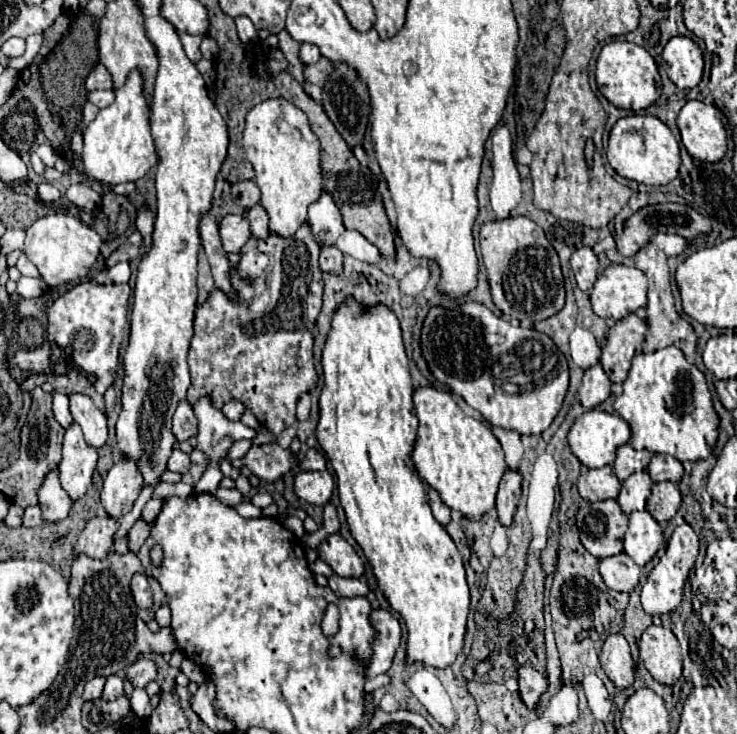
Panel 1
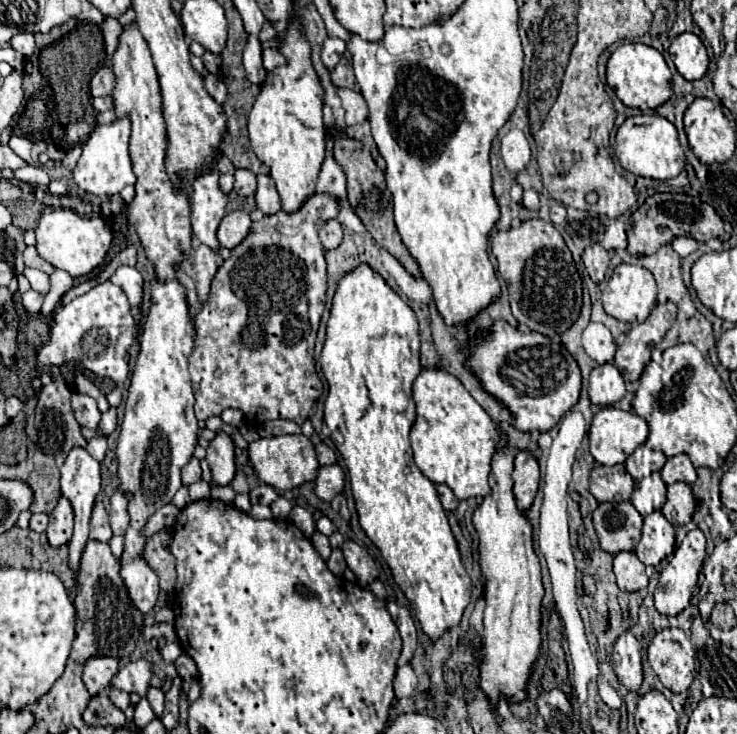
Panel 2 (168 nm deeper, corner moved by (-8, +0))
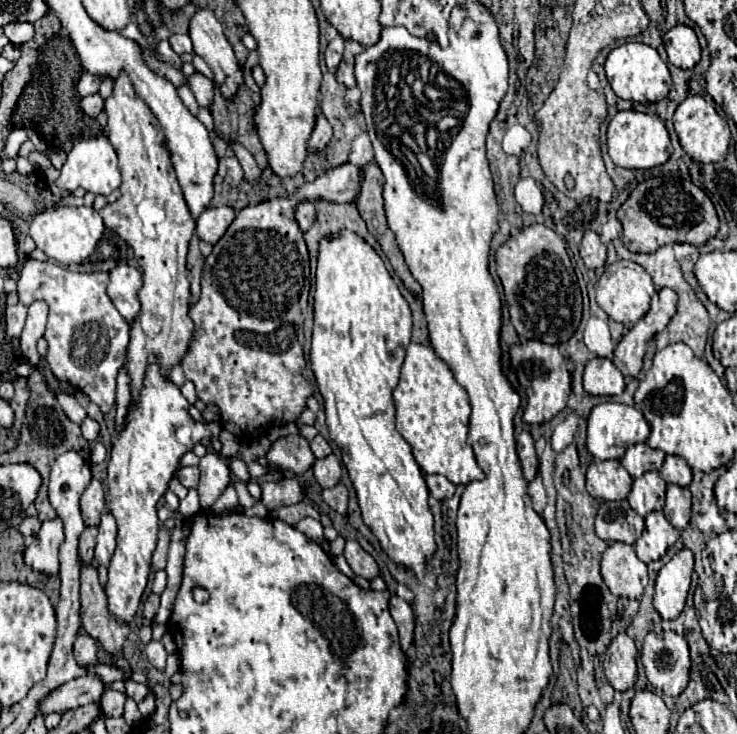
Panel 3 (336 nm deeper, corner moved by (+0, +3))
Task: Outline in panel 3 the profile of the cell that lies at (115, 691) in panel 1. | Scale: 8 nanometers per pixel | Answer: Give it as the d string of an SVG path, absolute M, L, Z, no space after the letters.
M106 688L102 698L100 698L100 706L102 706L102 712L106 716L122 716L124 702L126 702L126 694L120 694L112 688Z

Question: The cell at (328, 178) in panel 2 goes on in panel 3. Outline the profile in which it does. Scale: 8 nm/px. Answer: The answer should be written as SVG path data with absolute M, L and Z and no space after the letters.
M318 114L318 118L316 118L316 126L314 126L314 132L312 132L310 140L308 140L308 148L310 148L310 152L324 154L326 146L330 144L330 138L332 138L332 128L330 128L328 120L326 120L322 114Z

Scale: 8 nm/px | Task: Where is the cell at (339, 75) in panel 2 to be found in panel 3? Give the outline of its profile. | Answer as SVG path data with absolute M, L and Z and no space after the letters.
M346 40L346 50L344 50L344 58L336 70L336 80L340 84L344 84L346 88L352 88L356 86L356 80L354 80L354 54L360 52L358 50L358 44L352 42L352 40Z

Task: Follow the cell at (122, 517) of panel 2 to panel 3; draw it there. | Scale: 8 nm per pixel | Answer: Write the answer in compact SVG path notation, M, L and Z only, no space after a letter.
M106 512L98 526L98 544L96 544L94 560L98 564L108 566L110 556L114 554L114 548L116 548L116 520L110 512Z

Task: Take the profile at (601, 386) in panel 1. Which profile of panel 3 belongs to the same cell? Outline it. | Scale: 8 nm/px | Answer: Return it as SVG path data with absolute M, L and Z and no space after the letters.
M592 358L584 368L584 390L592 396L624 392L624 378L608 358Z

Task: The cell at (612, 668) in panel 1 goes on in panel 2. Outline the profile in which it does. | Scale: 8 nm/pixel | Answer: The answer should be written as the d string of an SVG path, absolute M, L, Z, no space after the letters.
M626 631L618 637L612 651L612 667L618 681L628 691L638 691L642 685L642 657L640 657L640 643L636 637Z

